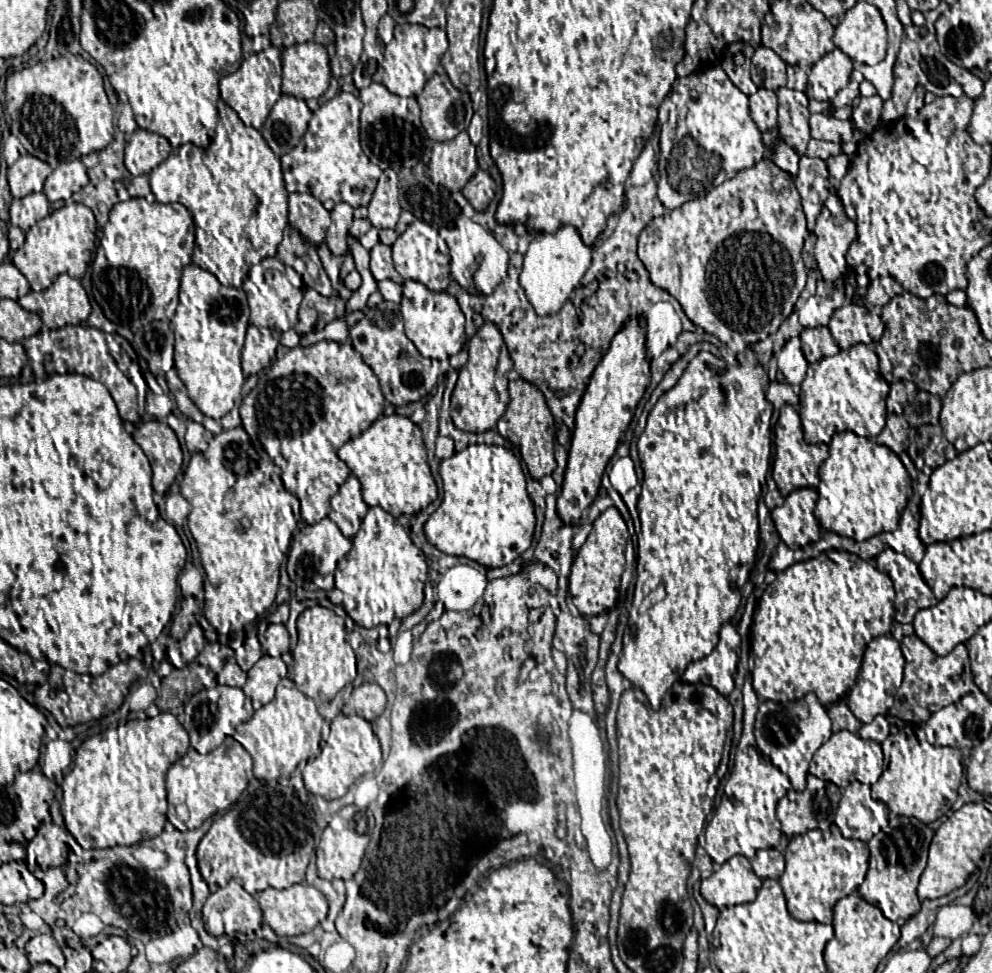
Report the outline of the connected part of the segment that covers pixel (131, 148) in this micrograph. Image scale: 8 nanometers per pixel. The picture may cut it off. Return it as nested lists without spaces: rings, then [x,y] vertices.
[[[136,129],[130,141],[126,143],[124,163],[132,175],[146,175],[154,167],[158,167],[170,155],[170,151],[172,147],[166,137]]]

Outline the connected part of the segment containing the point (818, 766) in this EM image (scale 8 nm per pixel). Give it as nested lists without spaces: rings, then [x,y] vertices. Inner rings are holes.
[[[838,731],[814,753],[814,759],[810,763],[810,773],[824,779],[824,781],[830,781],[830,783],[838,785],[840,789],[844,789],[852,781],[872,785],[872,783],[878,781],[878,777],[882,773],[883,759],[880,744],[874,741],[864,741],[850,731]]]

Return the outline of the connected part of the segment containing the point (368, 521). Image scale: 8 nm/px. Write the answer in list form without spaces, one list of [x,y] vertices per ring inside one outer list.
[[[370,507],[366,517],[362,519],[360,531],[352,539],[350,553],[338,561],[334,579],[335,588],[344,593],[342,607],[344,611],[360,625],[360,627],[376,627],[376,625],[388,625],[392,619],[404,619],[410,613],[418,611],[424,601],[424,581],[428,577],[426,557],[424,553],[410,541],[404,527],[388,515],[382,507]]]

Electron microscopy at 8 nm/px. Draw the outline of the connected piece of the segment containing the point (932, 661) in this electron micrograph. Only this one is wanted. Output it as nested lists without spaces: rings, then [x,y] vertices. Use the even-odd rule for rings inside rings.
[[[910,635],[902,639],[902,653],[906,659],[904,681],[894,695],[894,705],[890,709],[892,717],[920,725],[928,721],[932,713],[950,703],[960,701],[960,697],[964,697],[974,689],[970,659],[964,645],[956,645],[952,653],[948,653],[946,657],[938,657],[924,641],[920,641],[916,635]]]

